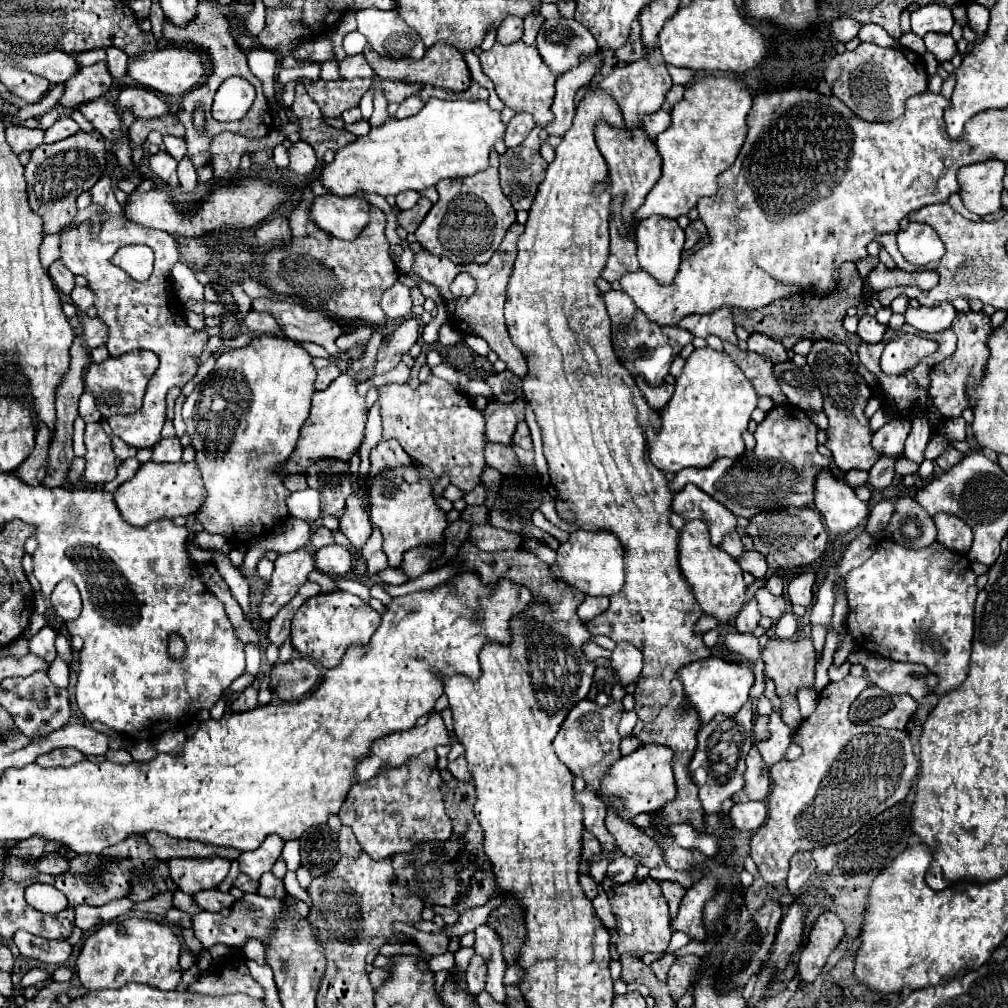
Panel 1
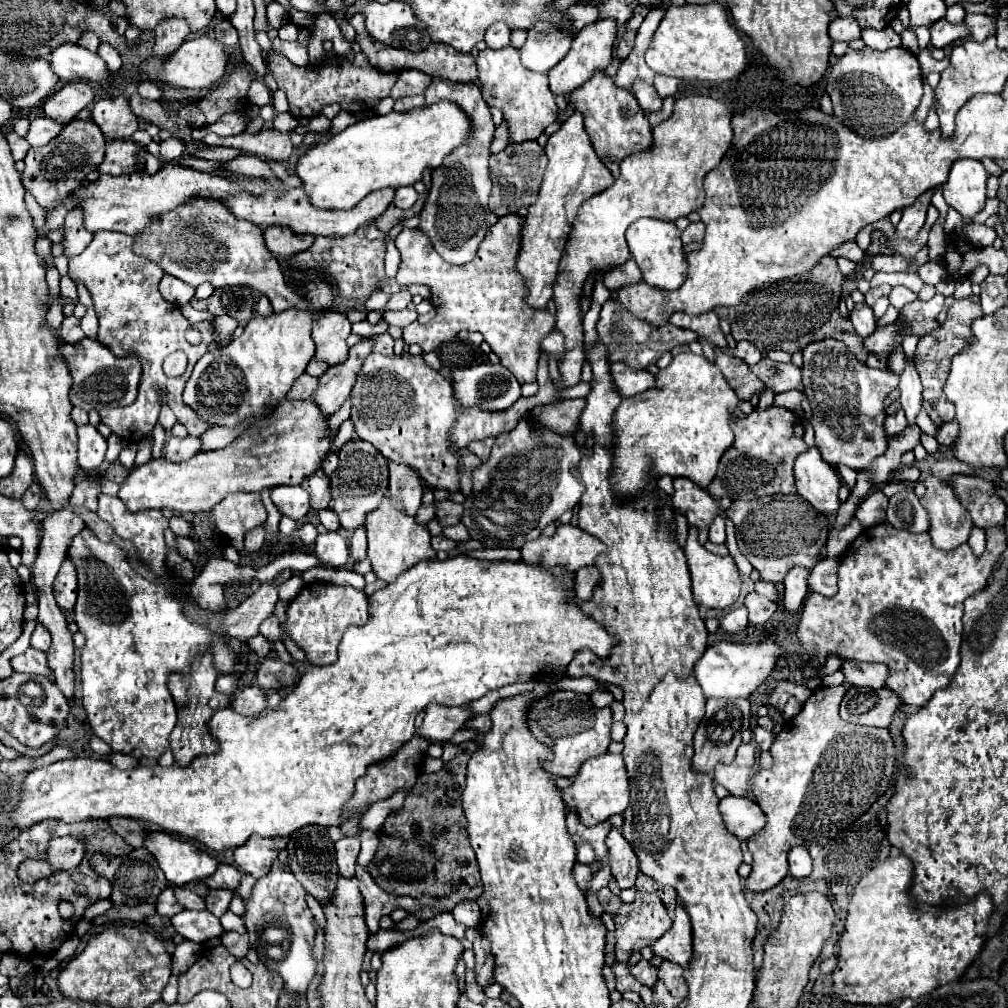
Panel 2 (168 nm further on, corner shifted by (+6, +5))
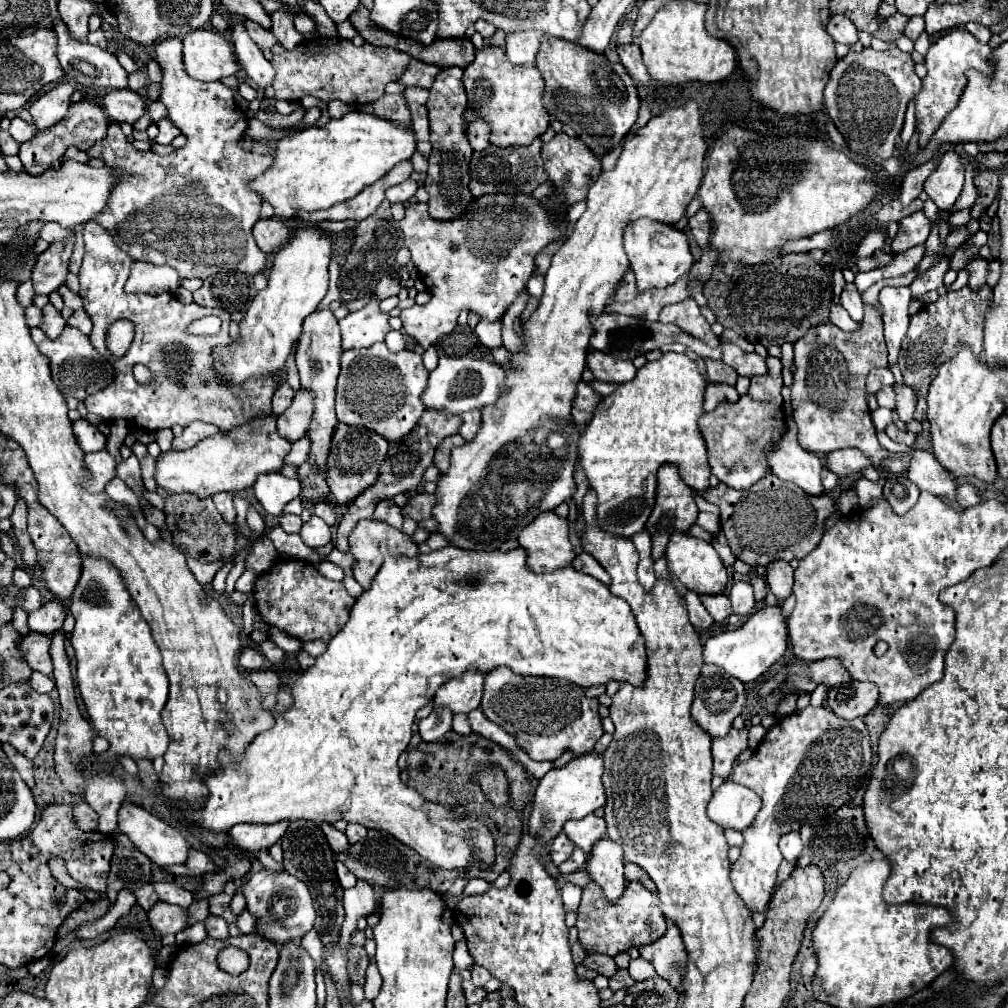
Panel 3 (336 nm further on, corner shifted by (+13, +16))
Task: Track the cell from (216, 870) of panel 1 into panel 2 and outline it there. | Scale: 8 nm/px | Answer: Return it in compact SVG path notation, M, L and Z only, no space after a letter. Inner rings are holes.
M147 831L145 847L153 853L171 885L185 885L213 875L217 861L189 841L179 841L163 831Z

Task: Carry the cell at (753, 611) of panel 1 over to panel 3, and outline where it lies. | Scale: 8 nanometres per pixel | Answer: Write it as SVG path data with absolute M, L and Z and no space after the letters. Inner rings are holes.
M728 594L700 596L700 600L702 600L702 604L706 606L706 610L710 612L710 616L712 616L716 622L722 622L722 620L726 620L726 618L732 614L732 604L730 604Z

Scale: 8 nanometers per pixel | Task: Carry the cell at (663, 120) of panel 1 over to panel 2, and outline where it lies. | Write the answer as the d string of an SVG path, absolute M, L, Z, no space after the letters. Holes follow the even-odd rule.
M637 79L633 83L633 93L635 93L639 105L643 107L643 111L659 111L661 109L663 101L661 101L661 97L657 95L657 91L655 91L655 87L651 83Z

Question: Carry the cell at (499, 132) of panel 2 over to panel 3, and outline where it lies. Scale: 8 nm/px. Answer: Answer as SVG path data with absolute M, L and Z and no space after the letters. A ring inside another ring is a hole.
M474 120L468 124L468 136L474 150L484 150L490 144L490 124L484 120Z

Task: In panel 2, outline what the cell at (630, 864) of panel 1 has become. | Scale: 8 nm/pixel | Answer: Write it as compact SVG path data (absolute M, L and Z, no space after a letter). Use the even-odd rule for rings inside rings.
M605 865L605 867L591 879L591 883L587 885L587 891L585 891L585 893L597 893L599 889L603 889L603 887L609 883L609 879L613 879L613 877L609 875L609 867Z

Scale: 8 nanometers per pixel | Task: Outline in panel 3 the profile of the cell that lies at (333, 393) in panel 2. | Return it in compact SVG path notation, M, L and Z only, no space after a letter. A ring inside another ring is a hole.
M300 388L292 400L292 406L278 418L278 432L292 442L298 440L308 432L312 414L314 414L314 394L310 390Z

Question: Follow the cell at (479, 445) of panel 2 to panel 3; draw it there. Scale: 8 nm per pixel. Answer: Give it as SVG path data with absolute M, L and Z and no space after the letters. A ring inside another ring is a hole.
M480 410L464 412L464 414L462 414L462 428L460 428L460 436L462 436L466 442L474 440L474 436L478 434L480 422L482 422L482 414L480 414Z

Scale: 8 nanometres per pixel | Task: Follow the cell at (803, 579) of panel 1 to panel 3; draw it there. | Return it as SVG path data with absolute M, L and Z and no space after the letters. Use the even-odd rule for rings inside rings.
M774 560L766 568L766 582L778 600L786 600L792 594L794 570L786 560Z

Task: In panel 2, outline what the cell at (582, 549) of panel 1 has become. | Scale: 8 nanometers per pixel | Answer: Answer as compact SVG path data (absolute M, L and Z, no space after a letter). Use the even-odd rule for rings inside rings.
M559 525L555 535L527 541L521 549L525 563L541 563L547 567L559 565L569 571L593 565L593 559L605 551L597 539L589 539L585 531L573 525Z

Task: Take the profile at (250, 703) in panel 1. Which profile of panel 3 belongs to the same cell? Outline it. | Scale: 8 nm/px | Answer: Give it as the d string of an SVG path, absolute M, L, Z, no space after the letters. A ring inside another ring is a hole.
M262 670L262 672L252 672L250 674L250 680L252 684L260 690L260 696L262 696L262 706L274 706L274 694L276 690L280 688L280 680L274 672L270 670Z

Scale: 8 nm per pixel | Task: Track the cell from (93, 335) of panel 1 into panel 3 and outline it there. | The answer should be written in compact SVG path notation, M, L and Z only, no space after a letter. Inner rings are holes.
M46 304L46 306L42 308L42 312L44 312L44 322L40 324L40 328L42 328L50 338L56 338L56 336L62 332L62 328L66 328L66 320L62 318L62 314L60 314L52 304Z

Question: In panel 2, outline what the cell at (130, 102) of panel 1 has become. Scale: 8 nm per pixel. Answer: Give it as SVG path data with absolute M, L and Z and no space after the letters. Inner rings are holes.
M143 81L137 89L137 93L143 95L143 99L151 99L151 101L159 101L161 99L161 89L157 83L153 81Z

